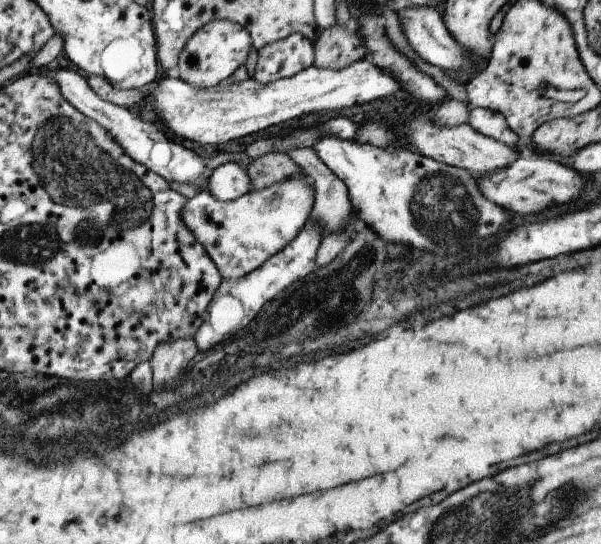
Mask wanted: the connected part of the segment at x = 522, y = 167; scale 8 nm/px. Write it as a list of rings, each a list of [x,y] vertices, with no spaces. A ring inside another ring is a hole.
[[[541,155],[530,159],[520,156],[507,168],[476,177],[486,199],[515,212],[515,214],[523,214],[523,216],[537,214],[537,212],[545,210],[547,206],[551,208],[551,206],[561,206],[563,202],[567,204],[571,200],[577,200],[585,188],[583,174],[580,174],[569,164]]]

